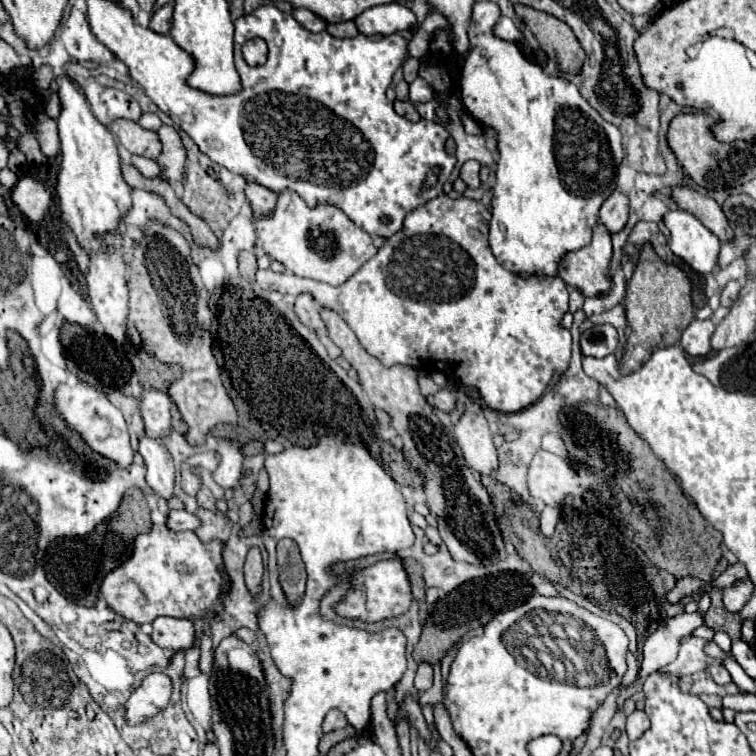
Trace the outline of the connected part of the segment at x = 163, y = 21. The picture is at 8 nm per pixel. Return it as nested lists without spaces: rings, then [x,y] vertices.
[[[165,4],[153,14],[153,18],[149,22],[149,28],[159,32],[159,34],[169,34],[171,20],[173,20],[173,4]]]

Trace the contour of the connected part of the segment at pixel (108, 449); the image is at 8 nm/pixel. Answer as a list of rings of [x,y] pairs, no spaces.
[[[79,382],[75,386],[69,384],[61,384],[55,392],[55,402],[57,402],[57,410],[59,414],[67,420],[67,424],[81,432],[81,436],[85,438],[85,442],[99,454],[103,454],[105,458],[115,460],[121,468],[127,468],[133,462],[133,450],[131,450],[131,442],[129,442],[129,430],[127,430],[127,422],[121,414],[119,408],[115,408],[107,396],[99,390],[95,390],[93,386]]]

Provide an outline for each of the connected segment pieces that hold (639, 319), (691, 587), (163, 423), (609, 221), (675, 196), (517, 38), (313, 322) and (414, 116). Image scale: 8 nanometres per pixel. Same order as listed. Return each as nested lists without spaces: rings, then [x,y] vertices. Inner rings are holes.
[[[643,244],[639,252],[635,272],[627,286],[627,294],[629,296],[625,296],[625,312],[627,312],[627,322],[631,328],[631,334],[627,340],[629,348],[639,344],[653,352],[657,348],[673,346],[681,338],[681,332],[693,320],[689,278],[677,266],[663,262],[655,254],[651,244]]]
[[[681,578],[681,580],[677,580],[677,586],[667,594],[667,602],[677,604],[681,598],[697,592],[701,586],[703,586],[703,582],[699,578]]]
[[[143,390],[139,400],[141,418],[149,436],[161,440],[171,432],[171,400],[165,392]]]
[[[615,190],[599,210],[599,222],[609,230],[609,234],[617,234],[625,228],[629,218],[629,200],[619,190]]]
[[[671,186],[671,200],[681,210],[699,218],[719,240],[725,242],[733,236],[733,230],[729,228],[721,206],[713,198],[701,194],[691,186]]]
[[[501,16],[499,22],[493,26],[493,34],[501,40],[509,40],[509,42],[521,42],[521,32],[517,30],[517,26],[513,24],[511,18]]]
[[[299,294],[297,300],[295,300],[295,314],[297,318],[311,330],[319,330],[319,328],[325,328],[321,316],[319,316],[319,310],[321,306],[313,300],[313,296],[309,294]]]
[[[395,100],[395,112],[399,114],[399,116],[403,116],[403,118],[407,118],[407,120],[411,120],[411,122],[417,122],[417,120],[421,120],[421,116],[419,116],[419,112],[415,110],[415,106],[411,104],[411,102],[399,102],[399,100]]]

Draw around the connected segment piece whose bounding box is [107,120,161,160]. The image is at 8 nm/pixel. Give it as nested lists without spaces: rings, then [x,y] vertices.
[[[111,120],[107,126],[131,154],[139,154],[145,158],[157,158],[161,154],[161,142],[155,132],[141,128],[133,120]]]

